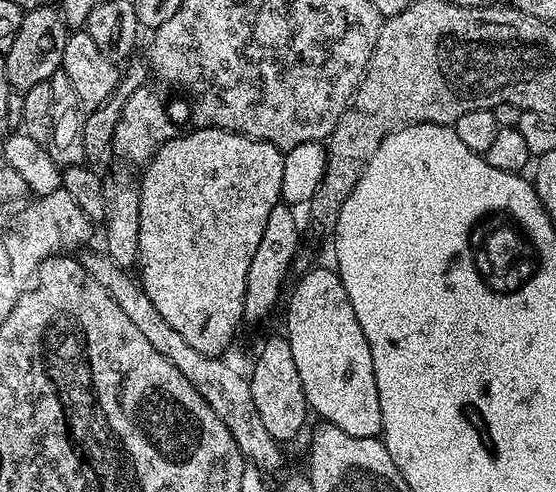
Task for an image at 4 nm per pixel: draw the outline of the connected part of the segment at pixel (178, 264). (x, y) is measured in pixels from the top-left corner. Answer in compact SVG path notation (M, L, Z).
M193 128L193 133L181 132L170 138L153 155L152 160L143 166L144 178L138 181L140 191L140 222L138 223L138 280L146 295L150 295L150 303L194 347L194 351L202 351L207 357L220 357L232 345L236 337L236 328L244 321L244 300L246 299L246 274L250 271L250 263L254 259L254 251L258 251L258 242L262 239L262 230L266 228L266 218L274 207L281 204L282 167L284 153L274 143L259 141L253 137L245 137L243 133L231 133L225 129Z

